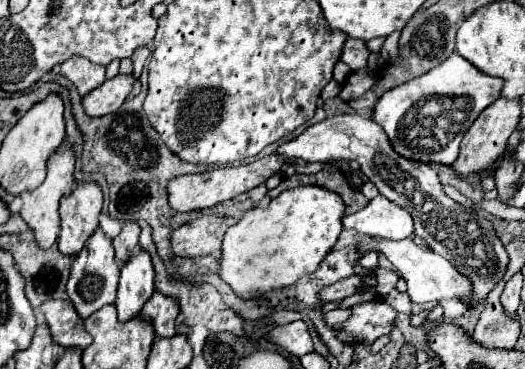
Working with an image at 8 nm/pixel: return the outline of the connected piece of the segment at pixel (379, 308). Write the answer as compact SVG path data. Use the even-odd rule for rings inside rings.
M380 298L358 304L352 308L352 316L340 326L338 338L348 344L352 342L372 344L376 338L390 332L394 318L396 310L386 306Z

